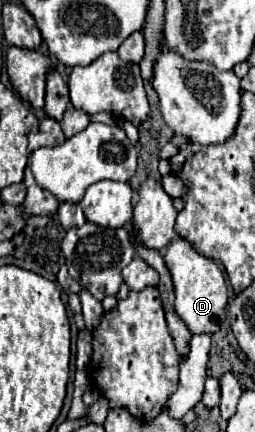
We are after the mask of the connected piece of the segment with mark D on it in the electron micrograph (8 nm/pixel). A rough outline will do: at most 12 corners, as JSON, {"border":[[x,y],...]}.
{"border":[[186,239],[164,253],[178,317],[214,335],[226,317],[218,265]]}

